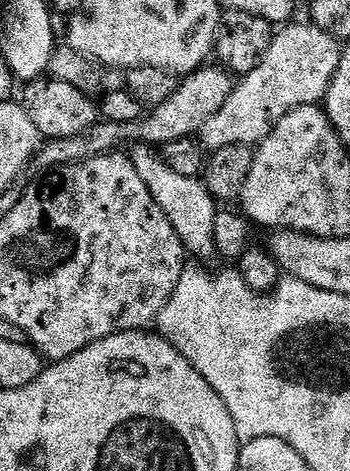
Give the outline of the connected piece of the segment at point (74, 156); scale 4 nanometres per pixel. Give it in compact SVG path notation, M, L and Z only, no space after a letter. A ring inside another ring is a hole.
M203 65L194 74L185 76L168 98L153 104L147 110L150 112L146 116L143 114L130 122L123 123L99 121L81 135L74 135L70 139L49 140L45 144L47 147L42 151L43 161L50 163L46 165L73 165L95 155L113 152L117 148L114 146L121 139L131 139L131 144L134 145L153 145L161 149L166 143L197 136L202 123L208 122L210 116L220 110L236 86L231 72L221 66L213 66Z

